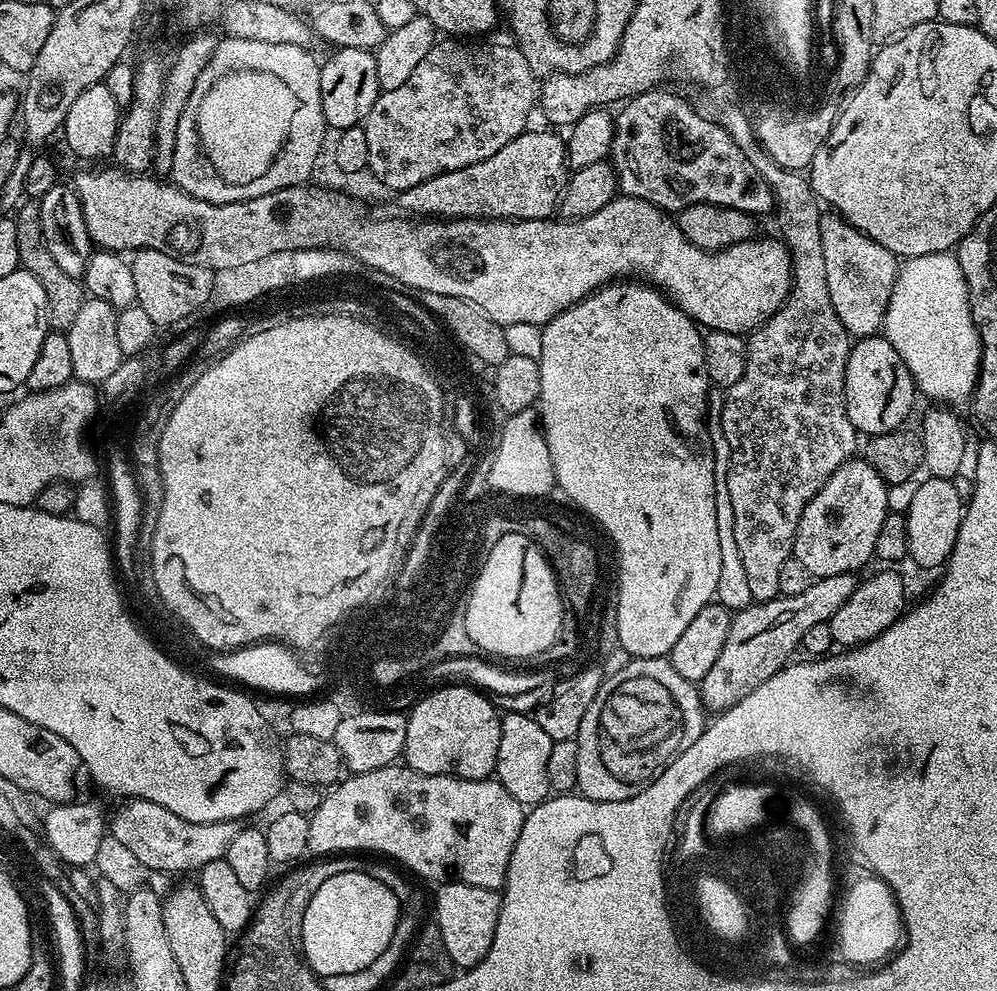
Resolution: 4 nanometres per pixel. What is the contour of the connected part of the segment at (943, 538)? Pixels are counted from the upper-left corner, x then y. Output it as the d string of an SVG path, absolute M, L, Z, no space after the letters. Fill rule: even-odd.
M928 476L913 490L912 497L908 500L908 508L904 512L908 560L920 568L943 569L954 550L966 507L962 496L960 500L960 492L956 486L953 481Z

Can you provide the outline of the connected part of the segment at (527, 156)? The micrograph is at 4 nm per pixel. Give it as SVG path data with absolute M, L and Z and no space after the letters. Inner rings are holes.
M525 130L514 142L506 142L498 154L490 154L474 166L434 174L426 182L407 188L395 197L401 213L416 218L446 220L547 220L557 211L567 186L570 169L564 153L565 141L552 132Z

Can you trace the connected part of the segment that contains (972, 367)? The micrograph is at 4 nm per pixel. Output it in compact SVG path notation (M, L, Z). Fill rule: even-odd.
M952 252L910 256L899 265L894 290L886 306L882 335L894 350L898 350L898 358L902 358L906 370L912 372L917 389L923 395L925 392L932 402L957 406L975 393L976 380L980 376L980 335L970 314L970 298L962 266Z

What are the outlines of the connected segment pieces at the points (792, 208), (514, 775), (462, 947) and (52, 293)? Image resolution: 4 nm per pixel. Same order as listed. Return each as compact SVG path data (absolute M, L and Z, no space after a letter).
M796 174L791 179L796 187L796 196L777 195L774 217L780 227L782 243L788 249L794 265L792 290L784 305L769 318L768 323L760 325L747 337L746 369L737 382L725 389L720 419L722 432L730 447L727 490L734 511L734 540L755 603L768 602L780 596L778 573L782 562L791 557L802 510L810 498L822 490L830 474L834 474L838 466L853 459L858 452L858 433L846 414L844 401L844 371L850 337L834 310L834 302L830 302L826 286L826 262L822 262L822 201L807 175Z
M504 712L500 717L500 741L496 759L495 779L500 781L506 790L519 804L535 806L549 799L550 789L546 778L546 766L550 759L550 750L554 741L550 734L538 726L535 715L524 712Z
M444 882L439 885L436 892L436 916L434 923L441 930L442 940L445 942L446 954L457 969L467 970L473 968L490 950L490 942L494 942L494 930L498 926L498 914L500 913L501 893L494 888L482 886L470 886L459 882Z
M28 198L15 209L14 219L18 230L18 258L20 267L26 269L34 278L38 278L38 283L42 285L42 290L46 290L46 302L48 303L48 326L52 330L66 330L74 322L78 310L82 310L86 299L86 289L77 277L70 274L62 274L62 269L58 262L54 262L54 257L50 255L50 250L46 246L46 238L42 234L42 214L40 205L35 199Z

